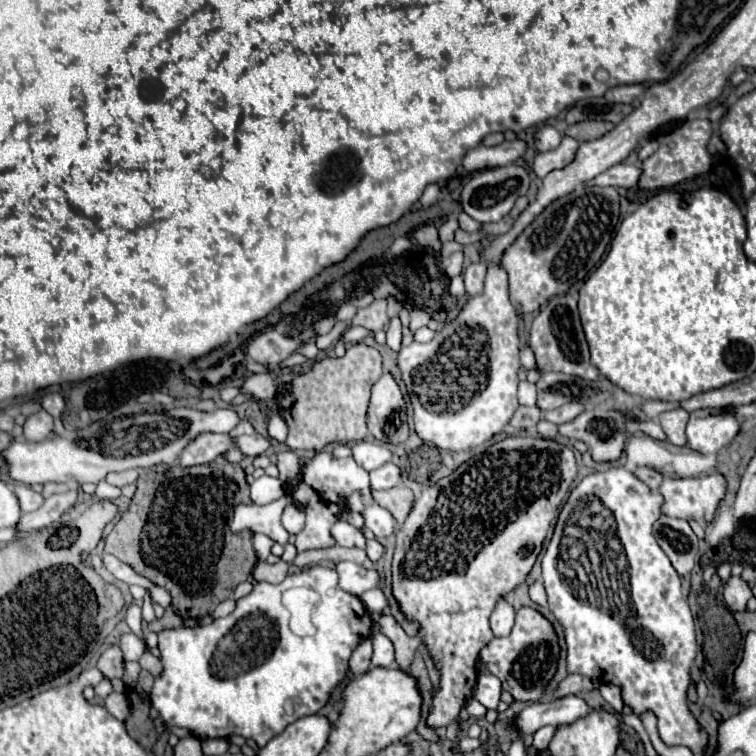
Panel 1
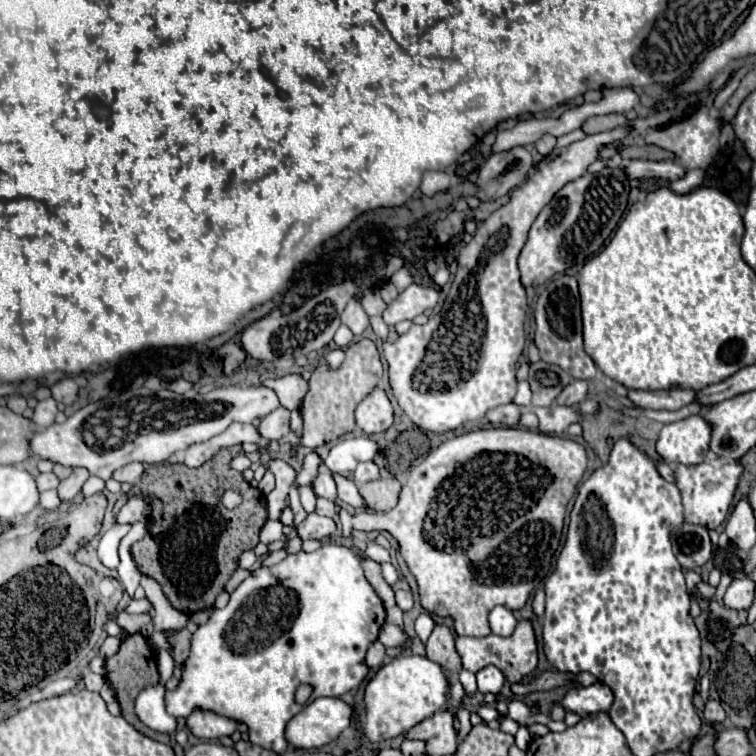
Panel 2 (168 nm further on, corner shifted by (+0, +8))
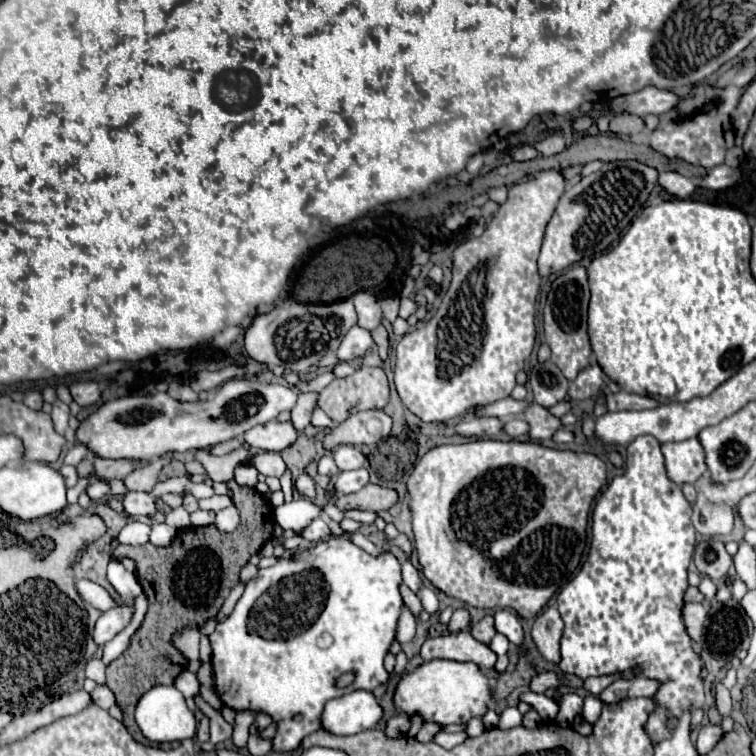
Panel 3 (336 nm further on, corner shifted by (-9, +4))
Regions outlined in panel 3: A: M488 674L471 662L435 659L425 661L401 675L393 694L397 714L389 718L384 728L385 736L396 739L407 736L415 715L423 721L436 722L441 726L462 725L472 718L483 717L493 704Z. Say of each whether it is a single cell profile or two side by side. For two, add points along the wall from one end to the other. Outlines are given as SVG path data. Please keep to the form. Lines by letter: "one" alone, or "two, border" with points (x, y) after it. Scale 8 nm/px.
A: one

